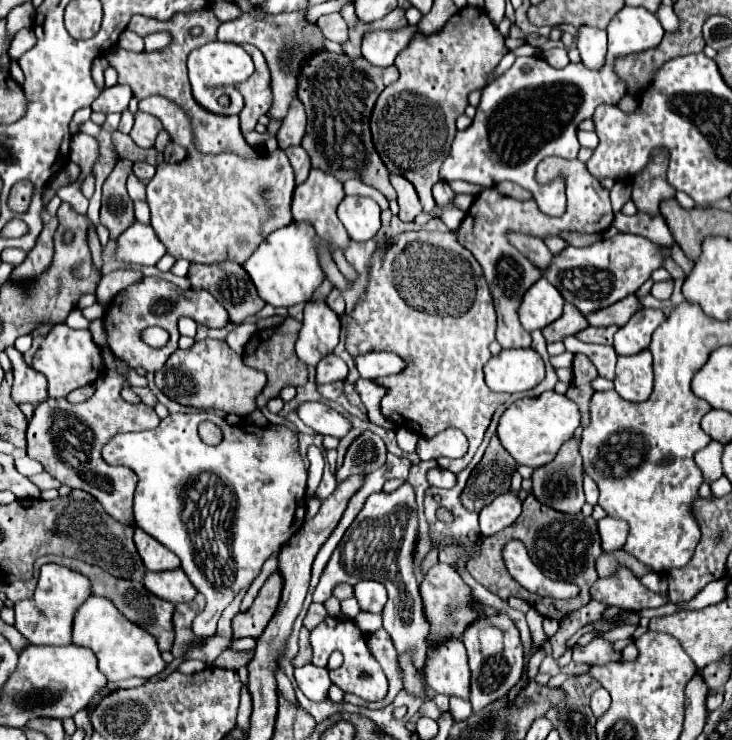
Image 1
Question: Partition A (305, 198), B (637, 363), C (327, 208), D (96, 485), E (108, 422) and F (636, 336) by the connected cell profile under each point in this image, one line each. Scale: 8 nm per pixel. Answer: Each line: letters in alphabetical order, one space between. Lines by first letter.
A C
B
D E
F

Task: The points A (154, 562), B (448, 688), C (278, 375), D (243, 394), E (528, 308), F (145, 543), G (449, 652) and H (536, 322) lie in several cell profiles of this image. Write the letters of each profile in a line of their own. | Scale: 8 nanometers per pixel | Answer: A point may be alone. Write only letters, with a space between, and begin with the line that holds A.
A F
B G
C
D
E H

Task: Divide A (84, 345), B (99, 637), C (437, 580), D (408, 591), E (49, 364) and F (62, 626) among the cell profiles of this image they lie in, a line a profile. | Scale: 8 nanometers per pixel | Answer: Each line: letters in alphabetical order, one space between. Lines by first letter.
A E
B
C
D
F

